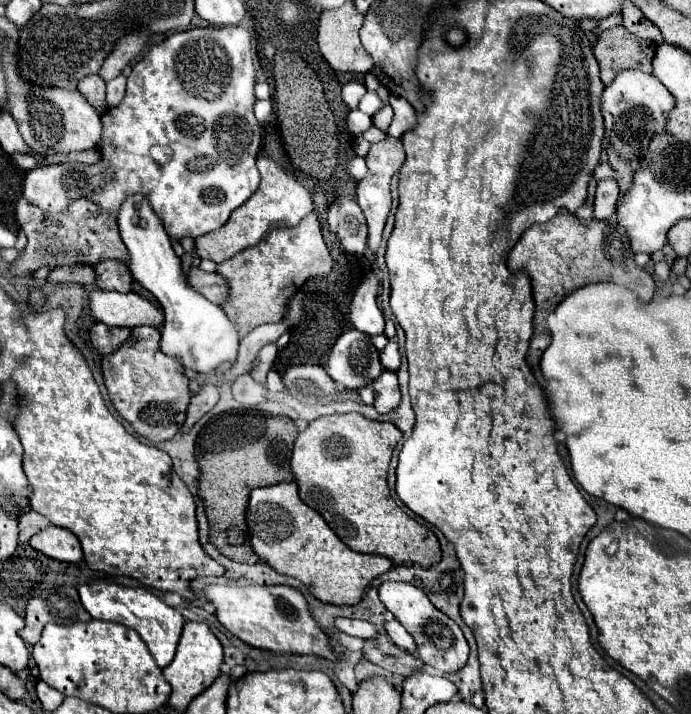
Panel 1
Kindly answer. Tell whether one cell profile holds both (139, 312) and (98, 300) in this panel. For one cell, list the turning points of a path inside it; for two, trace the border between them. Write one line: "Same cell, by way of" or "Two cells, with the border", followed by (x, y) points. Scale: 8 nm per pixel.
Same cell, by way of (119, 302)

